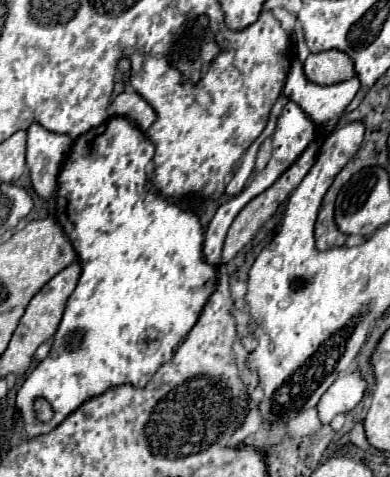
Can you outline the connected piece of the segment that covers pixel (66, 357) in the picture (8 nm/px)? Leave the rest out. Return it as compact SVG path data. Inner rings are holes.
M111 118L101 128L81 136L67 154L57 178L55 218L71 240L83 270L77 288L67 300L49 356L39 362L17 392L17 408L25 418L25 438L51 432L83 402L113 386L133 384L143 388L173 358L181 340L195 326L207 298L215 292L217 268L203 260L203 228L197 214L145 188L146 167L154 153L155 146L135 124L127 118ZM37 398L45 398L51 404L53 418L49 422L35 422Z

